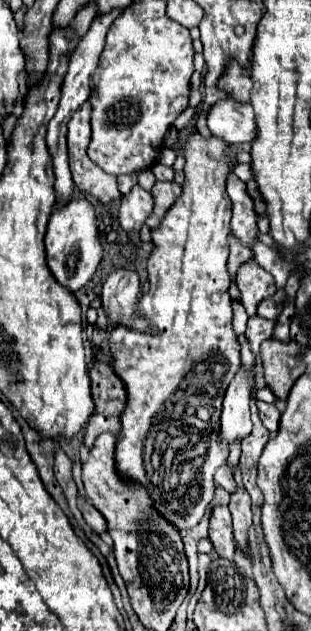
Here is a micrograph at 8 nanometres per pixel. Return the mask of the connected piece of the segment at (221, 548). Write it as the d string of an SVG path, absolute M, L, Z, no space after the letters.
M217 506L211 512L211 524L209 524L209 538L213 542L213 550L227 560L233 560L235 554L235 542L231 532L231 512L227 506Z

